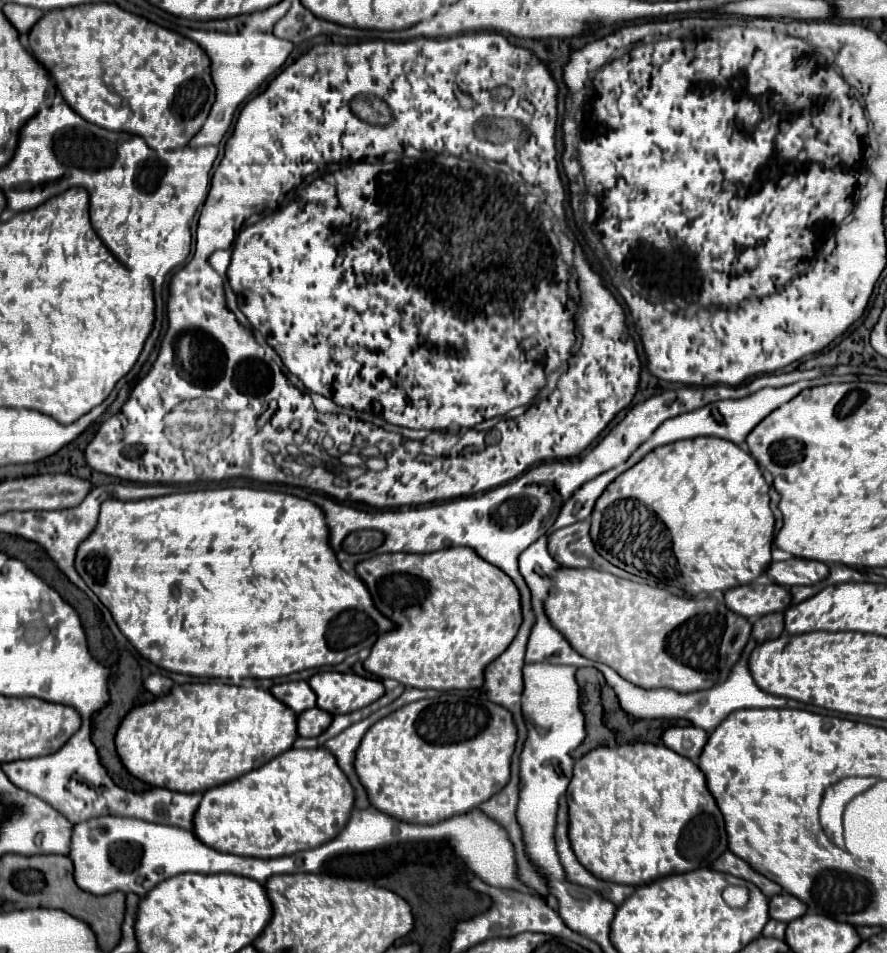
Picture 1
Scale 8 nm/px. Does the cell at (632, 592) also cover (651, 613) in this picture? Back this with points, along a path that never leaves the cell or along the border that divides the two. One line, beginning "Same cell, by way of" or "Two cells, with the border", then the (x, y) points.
Same cell, by way of (647, 598)

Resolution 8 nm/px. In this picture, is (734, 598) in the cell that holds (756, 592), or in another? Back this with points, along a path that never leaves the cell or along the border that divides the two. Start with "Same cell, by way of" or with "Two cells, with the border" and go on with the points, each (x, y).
Same cell, by way of (734, 597)

